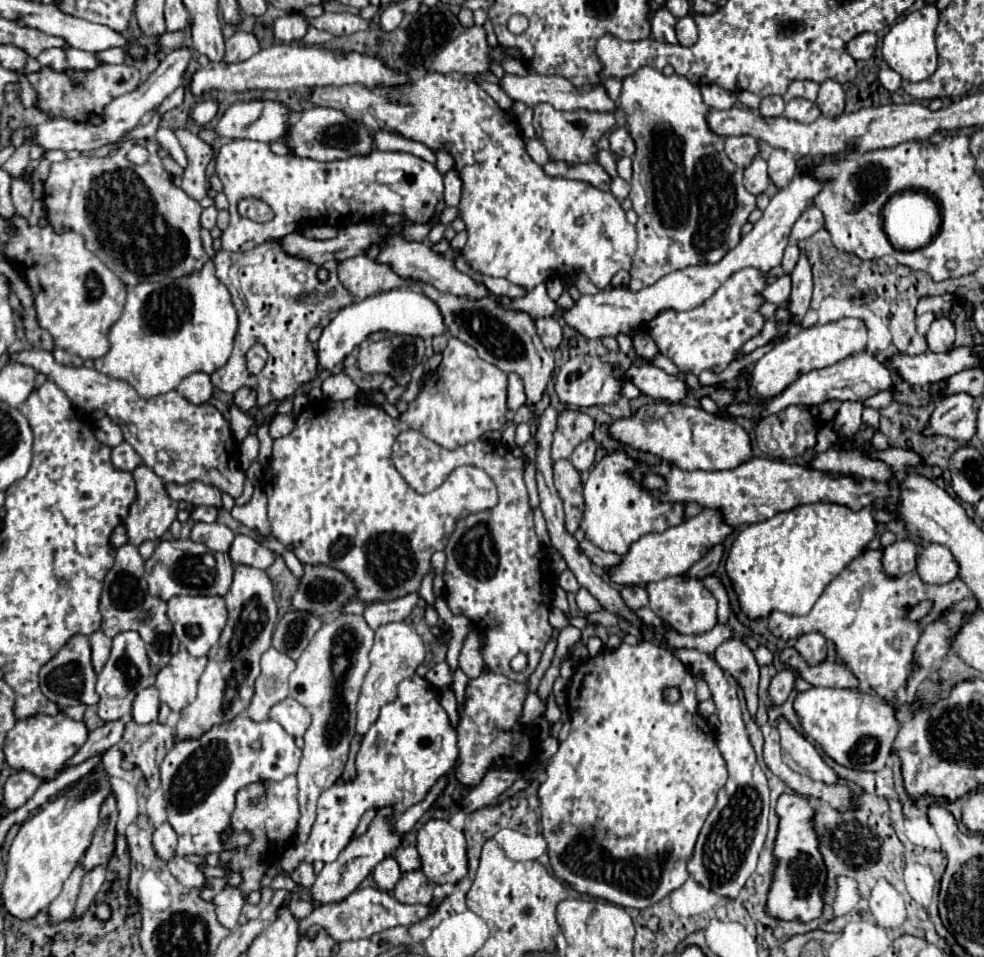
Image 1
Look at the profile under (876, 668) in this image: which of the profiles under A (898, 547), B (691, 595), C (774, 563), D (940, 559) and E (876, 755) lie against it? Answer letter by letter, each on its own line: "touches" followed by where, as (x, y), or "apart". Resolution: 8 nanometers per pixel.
A: touches (886, 572)
B: apart
C: touches (822, 591)
D: touches (933, 584)
E: touches (879, 697)

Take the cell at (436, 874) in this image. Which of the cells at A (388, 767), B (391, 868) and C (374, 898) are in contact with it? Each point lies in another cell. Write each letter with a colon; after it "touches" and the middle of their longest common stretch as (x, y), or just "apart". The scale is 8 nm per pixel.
A: apart
B: apart
C: apart

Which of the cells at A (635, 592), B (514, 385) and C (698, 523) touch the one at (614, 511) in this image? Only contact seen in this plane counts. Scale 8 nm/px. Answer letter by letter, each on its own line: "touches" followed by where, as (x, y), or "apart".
A: apart
B: apart
C: touches (648, 533)

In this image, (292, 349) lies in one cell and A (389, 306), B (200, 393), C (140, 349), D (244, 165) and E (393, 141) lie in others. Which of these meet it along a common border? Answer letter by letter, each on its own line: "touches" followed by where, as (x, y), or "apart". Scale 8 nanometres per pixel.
A: touches (340, 309)
B: touches (212, 383)
C: touches (235, 311)
D: touches (250, 249)
E: apart

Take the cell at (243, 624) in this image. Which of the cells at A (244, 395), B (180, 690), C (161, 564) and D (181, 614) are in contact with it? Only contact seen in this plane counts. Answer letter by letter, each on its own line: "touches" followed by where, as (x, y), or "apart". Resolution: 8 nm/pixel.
A: apart
B: touches (197, 686)
C: touches (231, 582)
D: touches (223, 628)

